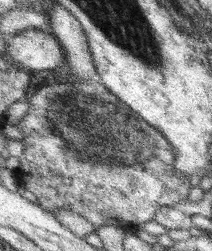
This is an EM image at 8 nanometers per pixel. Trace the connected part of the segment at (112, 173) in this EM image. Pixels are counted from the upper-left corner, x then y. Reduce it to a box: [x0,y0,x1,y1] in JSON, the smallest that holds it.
[16,81,194,227]

